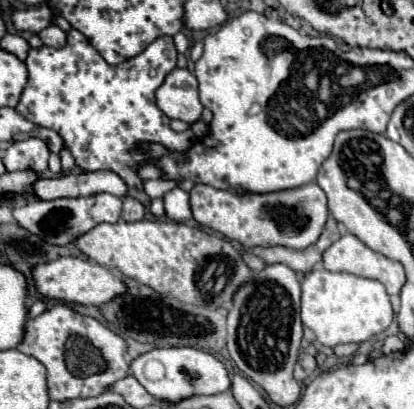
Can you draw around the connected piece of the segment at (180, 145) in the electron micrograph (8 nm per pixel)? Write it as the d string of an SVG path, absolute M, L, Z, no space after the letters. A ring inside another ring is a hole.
M70 29L68 41L64 47L54 49L54 47L42 45L38 49L28 51L28 57L26 57L28 83L22 91L16 111L28 117L28 121L36 125L56 129L64 137L64 145L72 151L78 167L86 171L112 171L120 175L130 189L142 191L144 179L138 175L138 169L150 161L150 155L144 151L142 145L158 143L172 153L182 153L192 145L192 139L196 139L194 133L172 131L170 119L156 105L154 93L164 83L166 75L176 67L176 59L178 59L178 53L172 37L158 37L140 55L120 65L108 65L80 31Z

